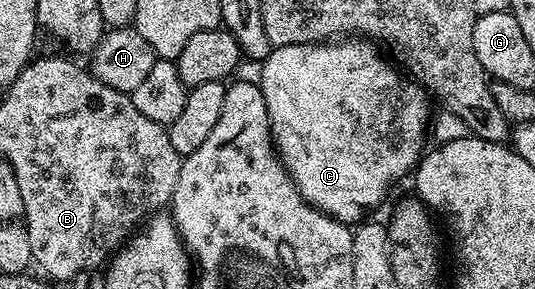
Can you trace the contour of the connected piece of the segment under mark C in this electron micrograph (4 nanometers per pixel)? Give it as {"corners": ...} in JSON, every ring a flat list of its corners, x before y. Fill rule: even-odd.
{"corners":[[369,40,287,44,272,47,260,63,259,85,267,104,273,147,285,171,315,209,346,224,360,223,404,174,416,171,431,126,431,98,425,87,402,73,388,57,380,58,376,49]]}

